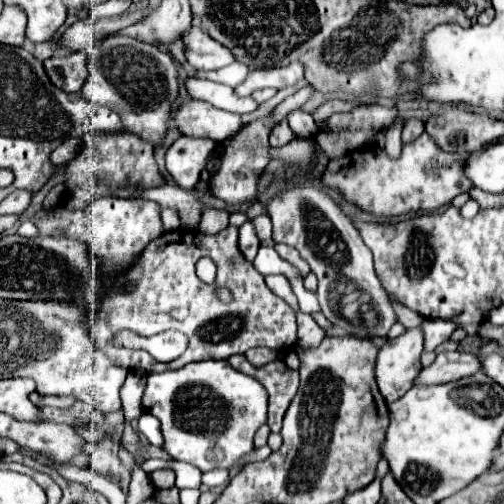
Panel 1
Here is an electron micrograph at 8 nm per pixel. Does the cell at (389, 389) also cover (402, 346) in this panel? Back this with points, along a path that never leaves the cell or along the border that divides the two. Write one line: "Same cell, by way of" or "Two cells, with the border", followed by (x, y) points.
Same cell, by way of (393, 372)

